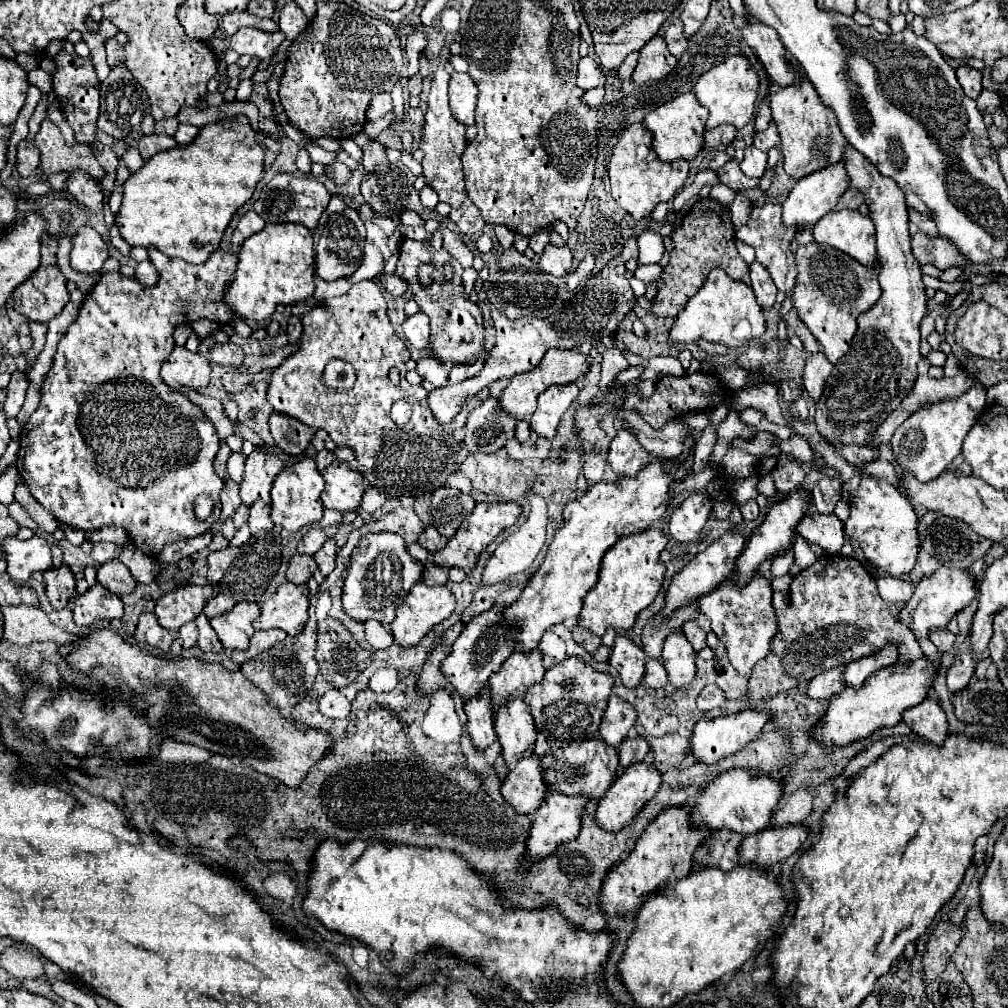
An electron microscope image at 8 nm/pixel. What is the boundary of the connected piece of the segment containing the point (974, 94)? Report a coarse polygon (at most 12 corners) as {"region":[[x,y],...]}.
{"region":[[970,66],[956,70],[966,96],[978,98],[982,92],[982,74]]}

